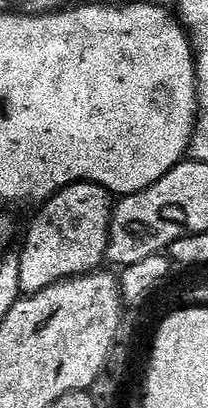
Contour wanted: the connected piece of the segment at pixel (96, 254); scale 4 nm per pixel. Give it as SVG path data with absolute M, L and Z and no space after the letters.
M71 183L46 200L32 217L27 227L27 236L23 239L23 248L17 251L22 294L41 293L41 289L49 289L49 285L57 285L66 279L75 279L78 275L90 275L92 271L100 270L107 259L112 210L112 192L106 191L99 183Z

